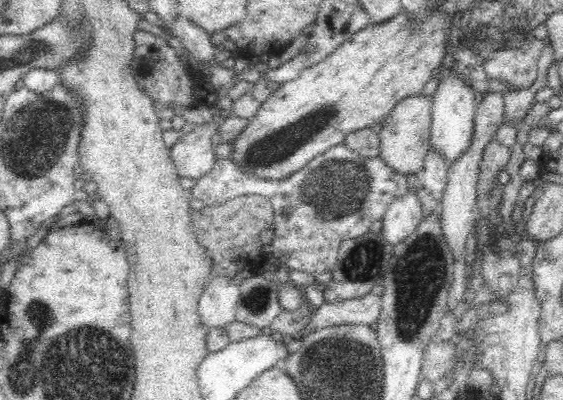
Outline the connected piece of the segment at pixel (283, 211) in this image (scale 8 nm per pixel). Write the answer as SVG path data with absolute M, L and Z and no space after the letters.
M342 144L315 157L301 171L284 180L262 180L260 177L247 176L230 157L217 159L213 167L191 187L189 194L190 198L200 199L207 206L219 205L237 196L265 196L274 211L274 237L267 248L268 253L282 260L289 269L314 275L331 272L338 258L340 241L365 235L373 221L384 217L393 198L402 196L410 189L410 182L410 177L391 169L379 156L368 158Z

